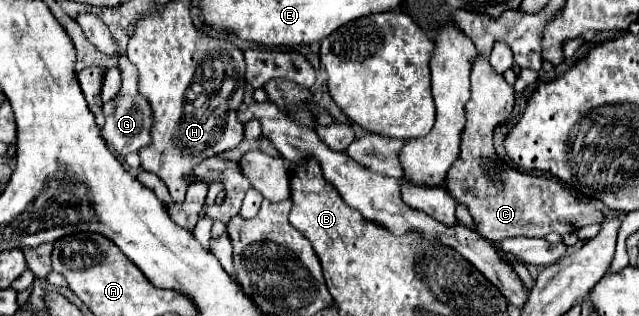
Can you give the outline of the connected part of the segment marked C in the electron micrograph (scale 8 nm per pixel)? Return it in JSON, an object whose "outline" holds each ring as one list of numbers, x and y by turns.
{"outline":[[477,57,471,71,471,99,465,105,465,129,461,135,461,153,449,171,447,191,457,205,465,205,475,221,473,231,489,243,503,237,545,237,555,231,559,235,573,233,585,225,601,223,603,213,589,201,577,199,563,185,553,179,525,175,505,165,493,147,493,133,503,125,515,107,515,91,503,79,493,73,485,57]]}

